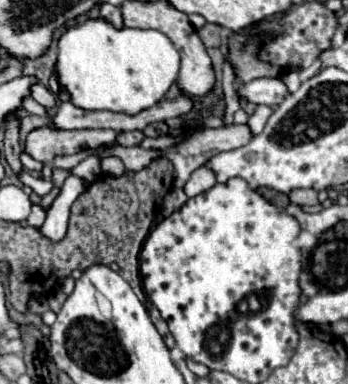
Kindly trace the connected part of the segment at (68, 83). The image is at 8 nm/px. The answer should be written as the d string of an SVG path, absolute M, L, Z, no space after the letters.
M104 17L86 19L84 23L68 27L58 39L58 81L70 95L70 101L86 111L114 111L124 115L138 115L156 105L168 89L176 83L180 71L180 53L174 43L156 29L116 29Z

